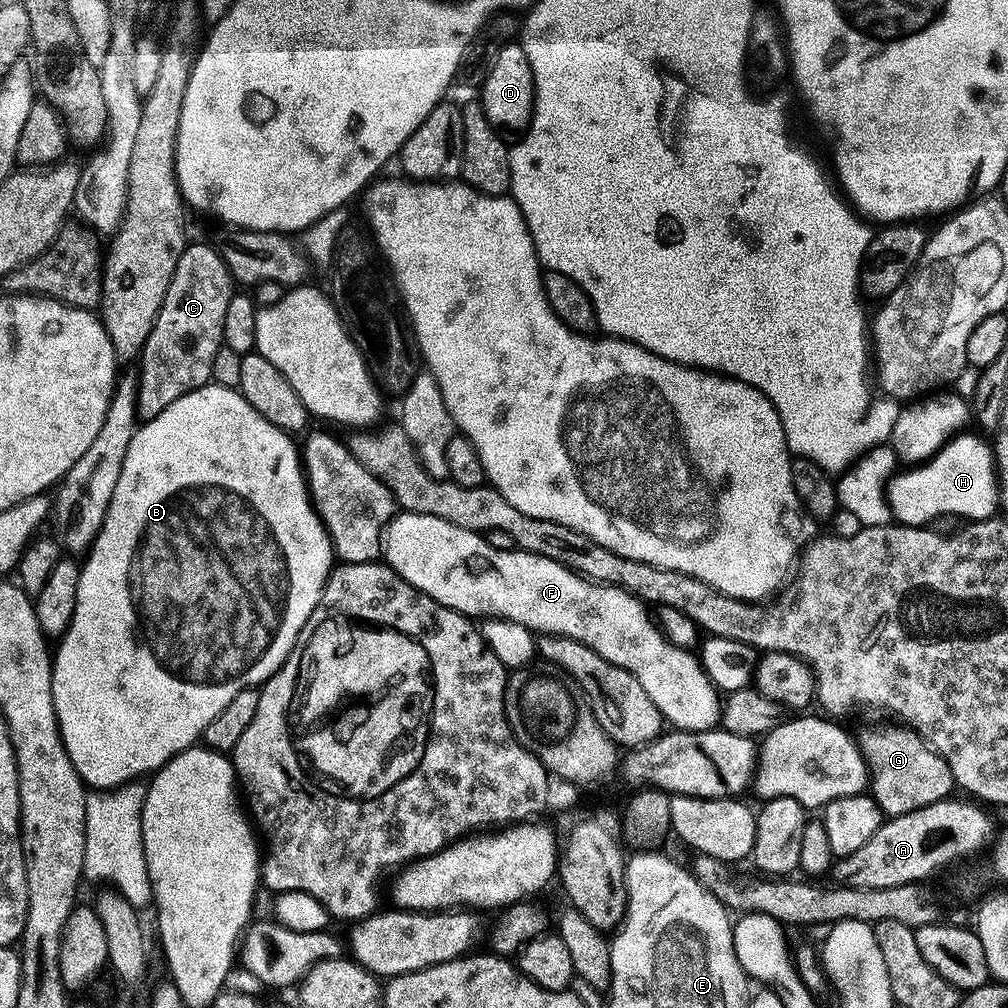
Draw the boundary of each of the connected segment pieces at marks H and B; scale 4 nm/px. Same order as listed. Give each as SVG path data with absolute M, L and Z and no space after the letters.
M961 434L926 464L909 467L893 476L888 485L888 505L901 525L923 528L943 516L961 516L961 521L991 520L1001 511L1000 481L991 443Z
M209 386L207 388L200 388L196 392L191 392L190 395L182 397L178 402L174 402L174 406L170 406L162 414L158 414L158 418L147 421L147 423L137 431L132 445L129 448L129 453L126 454L126 462L122 468L122 476L118 481L118 488L114 492L114 498L109 504L109 513L106 514L105 524L101 528L100 536L97 538L96 544L93 545L91 551L88 552L86 559L83 561L80 570L80 585L78 586L78 598L76 599L76 609L74 610L72 625L68 627L67 634L59 641L60 649L55 649L54 663L52 665L54 706L58 714L60 733L64 739L66 750L70 754L70 762L74 762L74 770L78 770L78 774L84 779L84 783L89 789L120 789L124 785L139 781L141 778L151 777L153 774L159 772L160 769L166 767L179 752L185 752L187 748L193 747L193 745L203 737L205 730L210 726L210 722L214 722L214 718L218 718L218 714L222 714L222 710L226 710L226 706L230 706L230 702L234 702L234 698L238 698L238 694L242 694L247 688L259 689L261 686L267 684L268 680L274 676L277 670L288 661L288 655L294 650L301 630L305 628L306 622L310 622L314 610L320 604L324 587L328 585L328 579L332 577L332 569L334 567L332 538L329 536L327 527L324 525L323 520L313 504L312 495L309 492L305 475L305 467L302 463L301 449L298 447L298 444L296 446L292 440L295 439L293 439L289 433L284 432L270 422L266 422L266 418L262 418L262 414L258 414L258 410L254 410L254 406L250 406L250 402L246 402L246 398L241 396L237 389L221 388L219 386Z

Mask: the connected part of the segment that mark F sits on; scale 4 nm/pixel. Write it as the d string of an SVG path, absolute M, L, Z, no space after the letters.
M404 512L397 515L387 529L383 555L388 567L393 568L407 584L450 610L469 618L484 616L509 620L518 626L526 626L533 634L540 636L573 639L594 650L606 662L632 672L634 678L642 682L642 690L646 690L654 706L658 706L661 716L673 729L681 732L710 732L719 725L716 723L720 720L721 693L693 653L691 656L686 649L671 644L664 637L663 630L652 621L648 613L648 604L626 589L597 583L550 558L535 556L523 550L503 552L484 540L487 539L481 533L462 530L462 526L454 526L442 518Z

